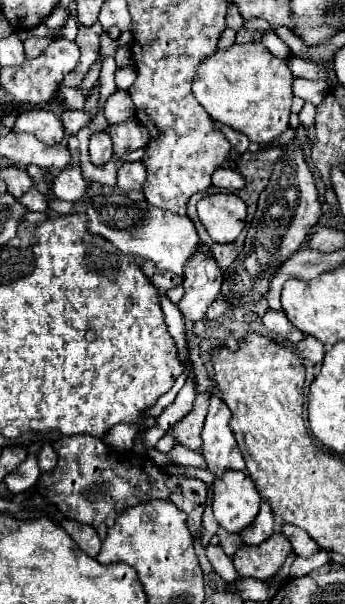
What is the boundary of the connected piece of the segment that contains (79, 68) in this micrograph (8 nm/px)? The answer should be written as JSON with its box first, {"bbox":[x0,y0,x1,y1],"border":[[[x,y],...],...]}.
{"bbox":[61,22,103,86],"border":[[[99,22],[90,27],[80,25],[75,39],[76,44],[81,50],[79,64],[75,66],[75,70],[63,80],[61,86],[79,86],[85,78],[85,74],[89,72],[91,64],[97,60],[99,56],[100,36],[103,28]]]}

